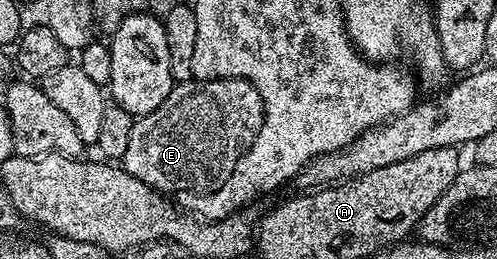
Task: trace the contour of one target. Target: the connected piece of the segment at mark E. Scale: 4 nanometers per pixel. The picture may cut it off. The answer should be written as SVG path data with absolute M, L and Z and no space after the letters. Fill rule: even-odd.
M195 80L174 83L171 94L151 114L138 116L133 121L131 139L123 157L127 174L139 178L147 187L162 194L214 192L235 170L241 156L253 145L257 131L263 126L265 107L255 86L246 80Z

